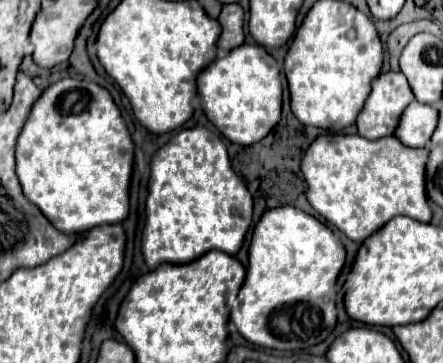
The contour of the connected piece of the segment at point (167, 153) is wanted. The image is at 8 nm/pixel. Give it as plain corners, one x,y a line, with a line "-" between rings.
206,127
184,129
172,137
170,143
166,143
152,159
150,195
146,199
146,227
142,235
142,253
146,265
150,269
156,269
162,263
184,265
212,249
236,255
246,239
248,229
252,227
252,213
254,199
250,197
246,183
234,173
222,135

